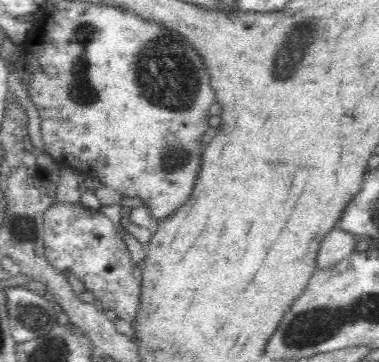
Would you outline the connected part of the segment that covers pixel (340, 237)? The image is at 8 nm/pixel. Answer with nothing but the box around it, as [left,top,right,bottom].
[316,228,357,269]

